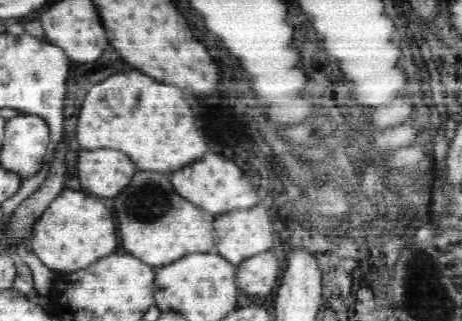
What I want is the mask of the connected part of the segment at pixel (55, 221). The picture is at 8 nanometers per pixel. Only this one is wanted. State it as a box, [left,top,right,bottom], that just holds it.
[30,188,118,273]

